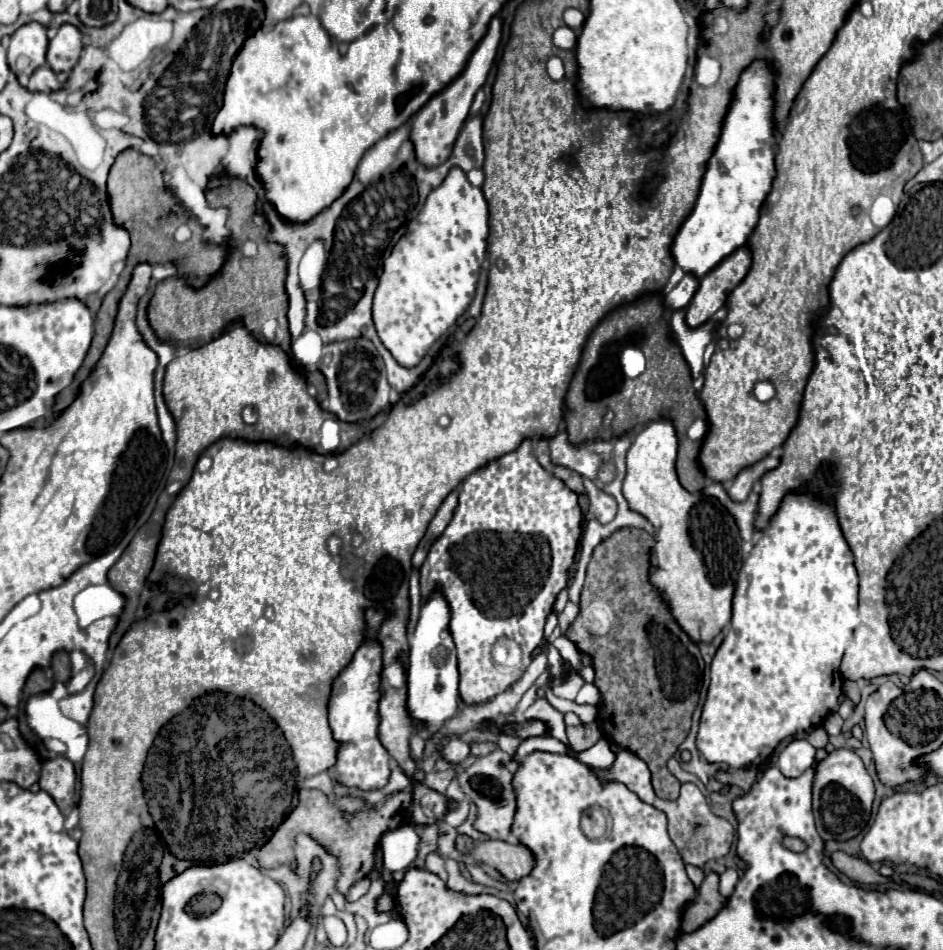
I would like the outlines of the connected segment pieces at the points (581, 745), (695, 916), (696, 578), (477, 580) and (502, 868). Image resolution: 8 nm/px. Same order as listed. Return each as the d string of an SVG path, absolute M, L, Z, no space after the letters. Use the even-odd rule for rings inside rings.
M596 722L580 724L576 728L568 728L566 734L568 734L568 742L570 742L572 752L584 752L584 750L592 748L602 738L602 732L596 726Z
M708 874L706 880L702 882L700 890L698 890L698 898L696 902L684 912L684 920L682 920L682 930L688 932L696 932L698 928L702 928L708 920L712 920L722 908L726 906L726 898L720 896L718 892L718 874Z
M670 420L648 422L632 440L632 446L626 456L626 476L622 482L622 494L630 510L642 514L654 530L654 550L650 566L650 584L660 592L668 608L672 610L674 620L696 644L710 644L730 624L730 606L734 594L734 582L742 566L742 538L734 518L726 512L720 502L712 502L702 494L686 492L676 476L676 450L678 438Z
M524 440L518 450L486 464L462 482L454 516L442 536L432 544L432 554L428 554L420 568L420 600L424 604L436 586L440 586L444 598L448 598L448 608L452 610L450 630L458 652L460 698L466 706L488 702L502 694L528 668L530 654L542 640L546 616L552 612L558 592L568 582L568 568L574 564L580 536L582 512L578 494L538 464L532 456L530 440ZM466 550L480 550L480 560L462 558L462 554L468 554Z
M480 842L478 846L480 862L496 868L506 876L506 880L516 882L532 872L536 860L526 846L508 842Z

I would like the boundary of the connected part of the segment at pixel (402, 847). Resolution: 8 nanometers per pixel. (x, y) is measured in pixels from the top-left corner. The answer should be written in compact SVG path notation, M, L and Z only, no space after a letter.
M400 826L400 830L388 830L388 834L380 838L380 848L384 870L406 870L416 860L418 834L414 826Z

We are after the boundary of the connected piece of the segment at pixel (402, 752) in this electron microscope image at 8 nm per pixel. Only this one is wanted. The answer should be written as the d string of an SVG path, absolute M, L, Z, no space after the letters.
M380 680L380 742L388 750L388 754L400 764L400 768L414 778L414 762L408 752L408 736L420 728L406 712L406 688L390 688L386 680Z

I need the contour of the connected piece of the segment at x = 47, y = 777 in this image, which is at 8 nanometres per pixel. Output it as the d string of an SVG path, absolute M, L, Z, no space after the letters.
M56 756L56 758L46 760L42 764L42 776L40 776L38 784L42 790L46 790L54 798L60 812L64 816L68 816L74 806L72 804L72 794L76 788L74 764L64 756Z

